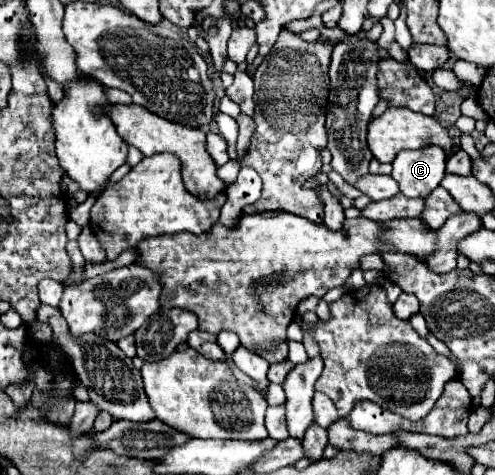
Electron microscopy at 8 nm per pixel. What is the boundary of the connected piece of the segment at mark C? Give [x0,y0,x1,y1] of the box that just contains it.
[391,146,447,198]

